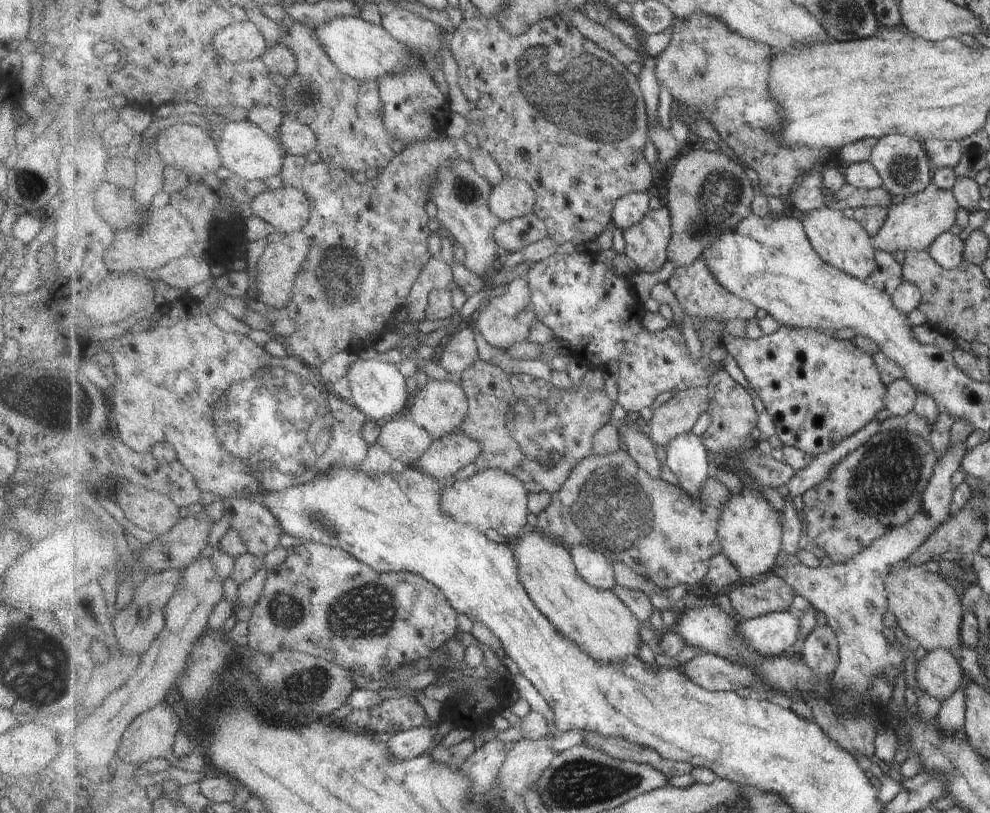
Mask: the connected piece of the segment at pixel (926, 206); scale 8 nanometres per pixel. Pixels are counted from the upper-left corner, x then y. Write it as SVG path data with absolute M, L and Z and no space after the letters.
M934 184L924 188L923 192L906 197L901 204L892 205L887 215L887 221L880 232L872 237L875 250L888 254L896 251L916 252L927 251L930 244L955 224L956 211L959 208L953 190L940 190Z

